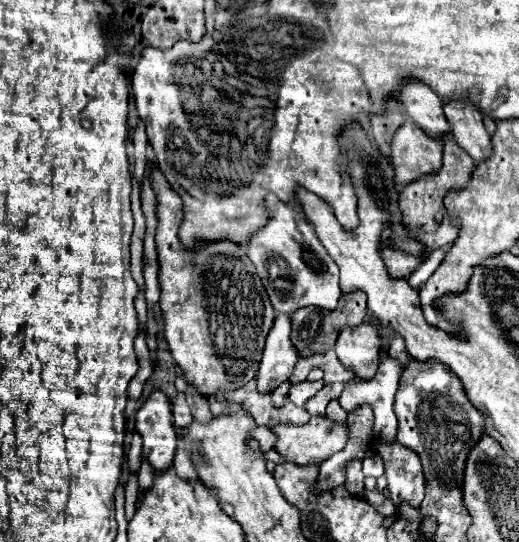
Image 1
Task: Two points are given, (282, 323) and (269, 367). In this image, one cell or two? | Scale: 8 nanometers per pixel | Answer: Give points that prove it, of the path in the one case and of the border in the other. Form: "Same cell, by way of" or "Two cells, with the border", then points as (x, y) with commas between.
Same cell, by way of (275, 345)

